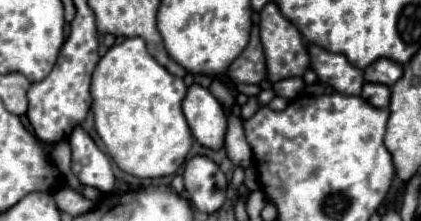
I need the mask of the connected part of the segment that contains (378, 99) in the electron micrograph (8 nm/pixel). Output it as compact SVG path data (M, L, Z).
M365 84L361 98L367 100L375 108L387 108L389 106L389 88L381 84Z

